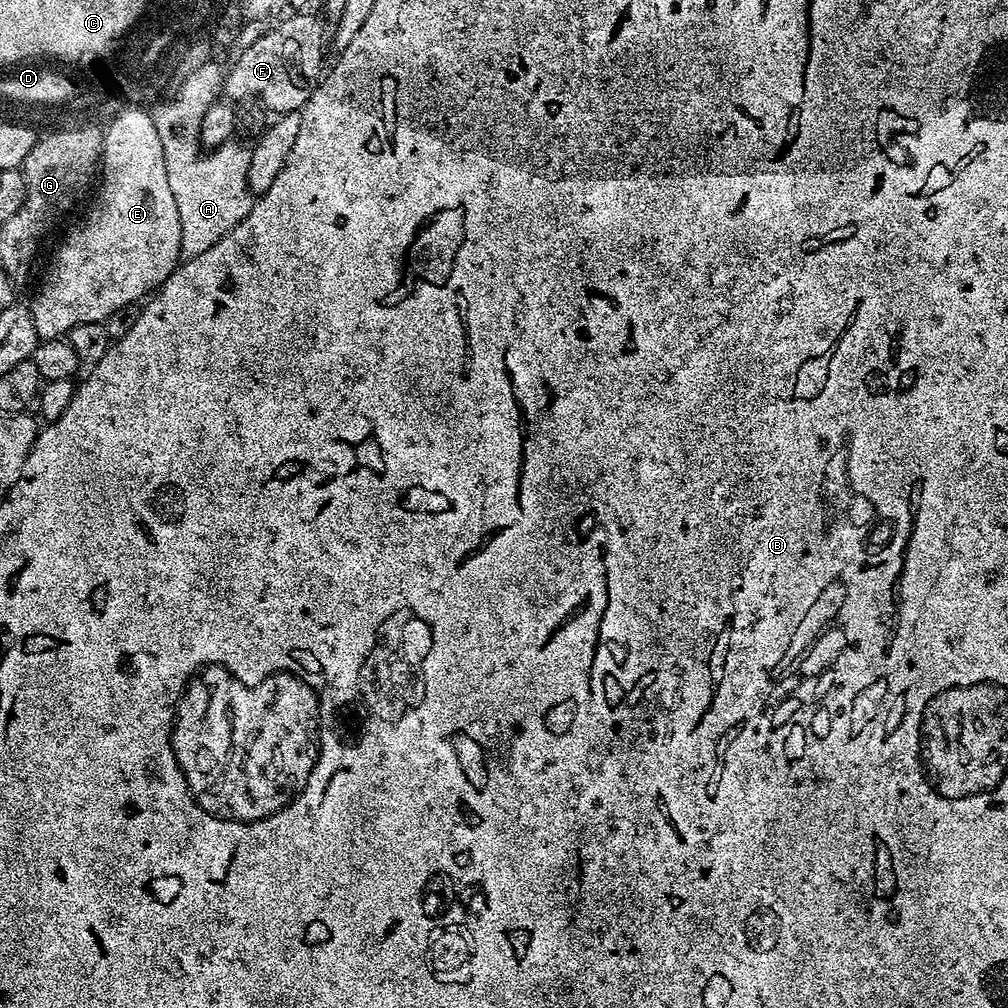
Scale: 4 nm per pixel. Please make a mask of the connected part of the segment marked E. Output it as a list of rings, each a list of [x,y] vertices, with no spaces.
[[[126,107],[118,112],[117,116],[104,128],[102,171],[98,176],[100,193],[97,194],[92,209],[85,214],[84,221],[57,246],[56,253],[53,254],[52,261],[48,264],[48,273],[41,278],[40,289],[37,290],[36,297],[30,300],[34,330],[38,330],[41,340],[58,340],[67,337],[68,331],[74,326],[82,326],[82,322],[103,322],[110,314],[114,314],[114,310],[122,310],[122,306],[130,306],[143,301],[149,294],[157,291],[181,263],[182,222],[178,218],[178,202],[174,202],[174,194],[170,191],[170,178],[166,178],[166,158],[162,154],[162,138],[158,138],[158,130],[154,126],[151,115],[130,112]]]

